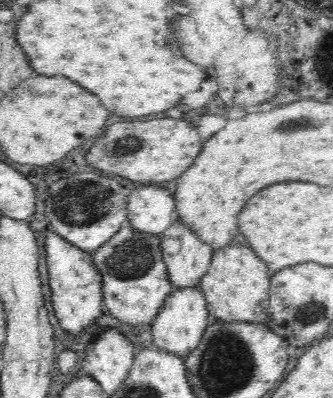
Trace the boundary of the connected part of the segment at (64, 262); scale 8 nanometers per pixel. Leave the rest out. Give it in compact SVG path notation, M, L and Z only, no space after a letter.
M50 229L46 230L45 236L46 263L54 313L61 328L79 335L105 312L101 273L90 252L79 249Z

